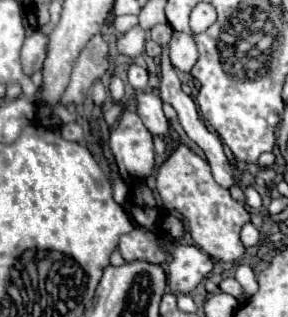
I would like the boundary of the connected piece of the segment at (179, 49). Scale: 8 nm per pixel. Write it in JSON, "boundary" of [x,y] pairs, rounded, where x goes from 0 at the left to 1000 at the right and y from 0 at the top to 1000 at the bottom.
{"boundary":[[[601,104],[594,117],[594,136],[587,136],[587,174],[594,174],[594,199],[608,205],[615,224],[635,224],[635,230],[656,230],[691,180],[684,167],[684,142],[670,129],[663,110],[649,104]]]}

